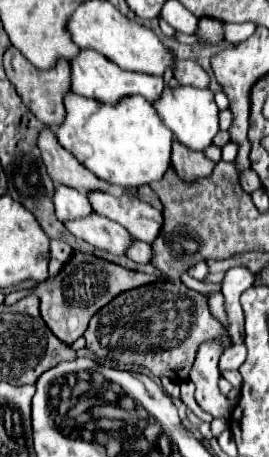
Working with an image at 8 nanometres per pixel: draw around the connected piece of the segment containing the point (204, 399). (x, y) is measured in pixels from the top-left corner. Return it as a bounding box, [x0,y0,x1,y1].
[190,342,230,418]

